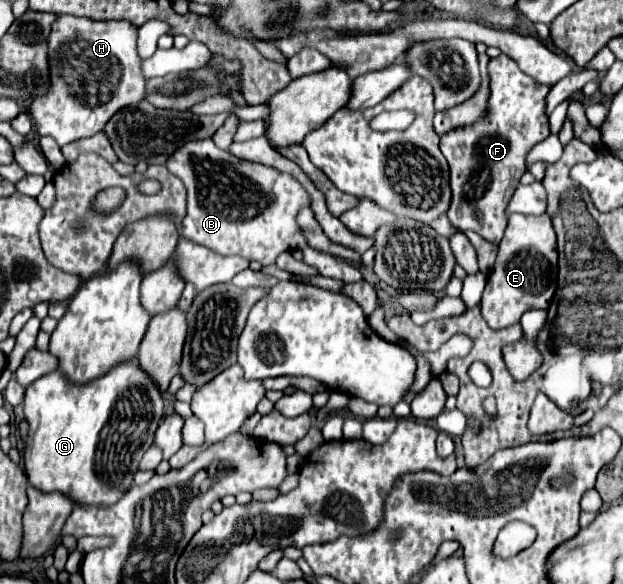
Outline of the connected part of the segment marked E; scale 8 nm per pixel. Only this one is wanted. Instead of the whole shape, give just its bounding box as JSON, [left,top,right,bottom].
[481,213,557,329]

